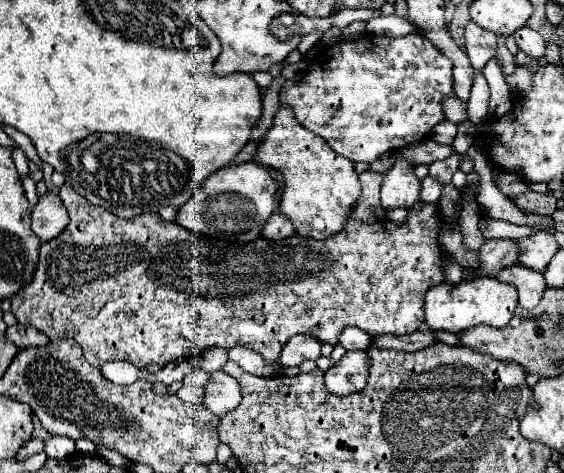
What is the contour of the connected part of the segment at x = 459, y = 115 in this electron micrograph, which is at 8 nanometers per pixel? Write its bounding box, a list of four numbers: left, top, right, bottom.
[444,95,466,123]

